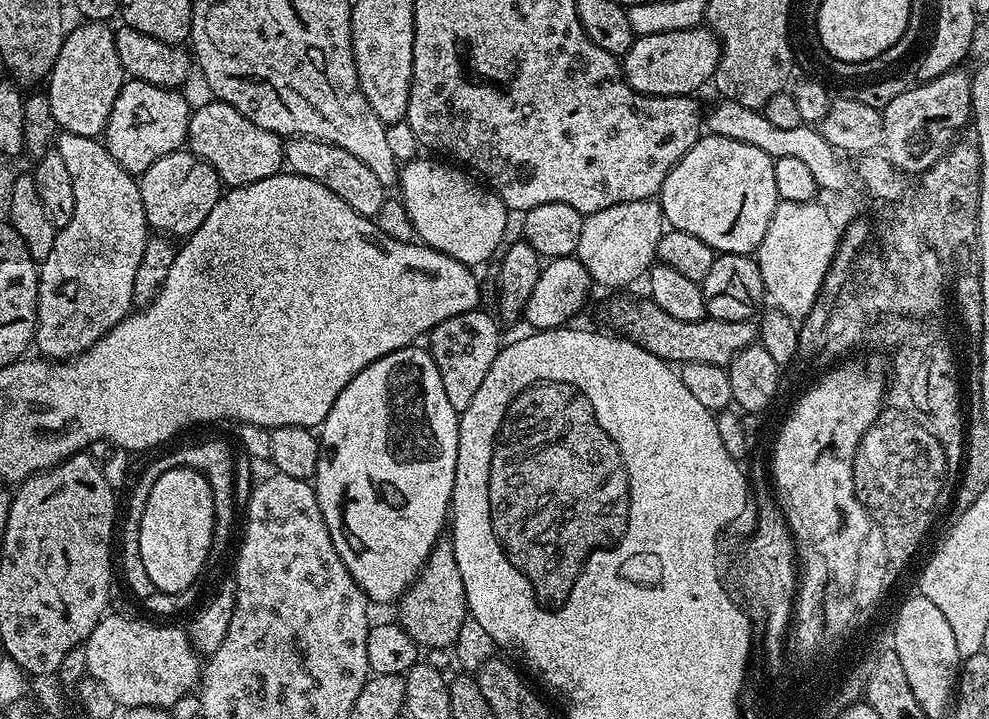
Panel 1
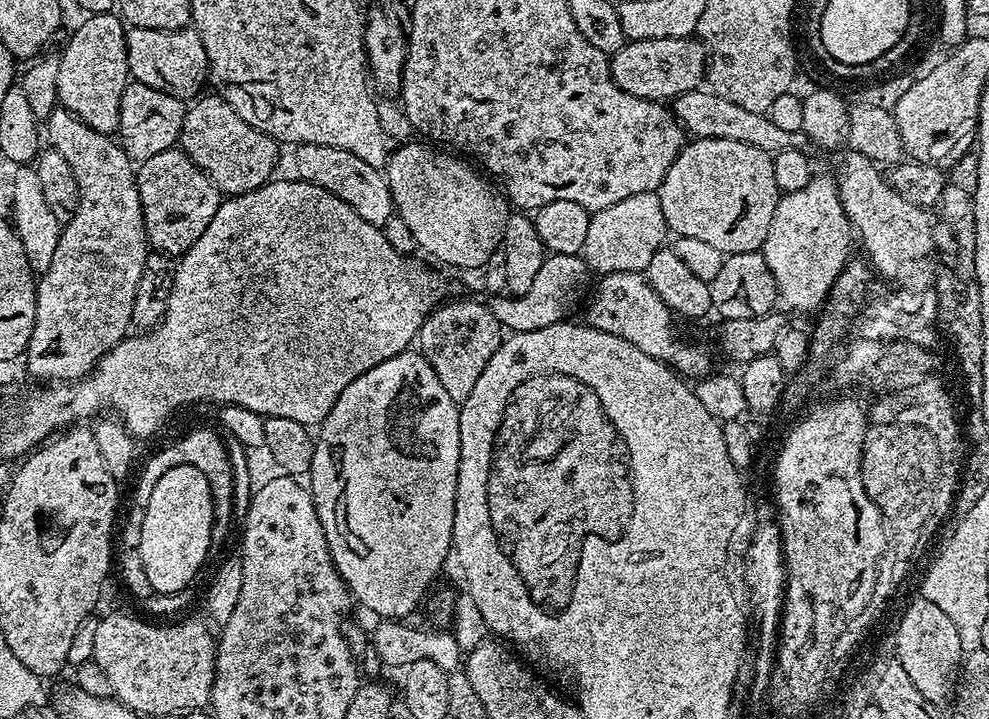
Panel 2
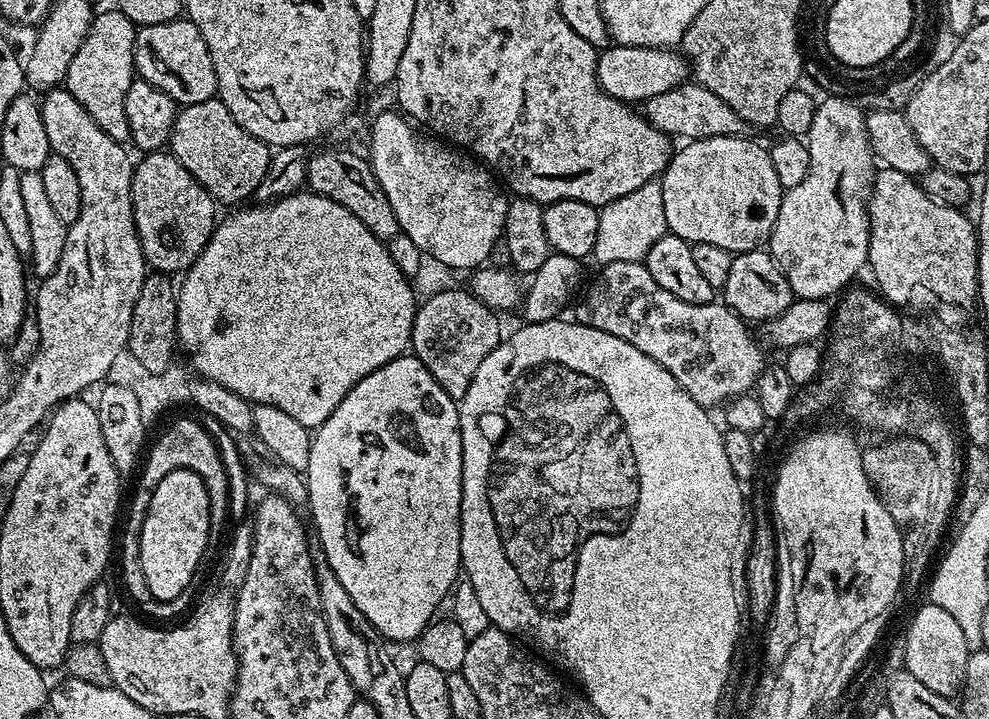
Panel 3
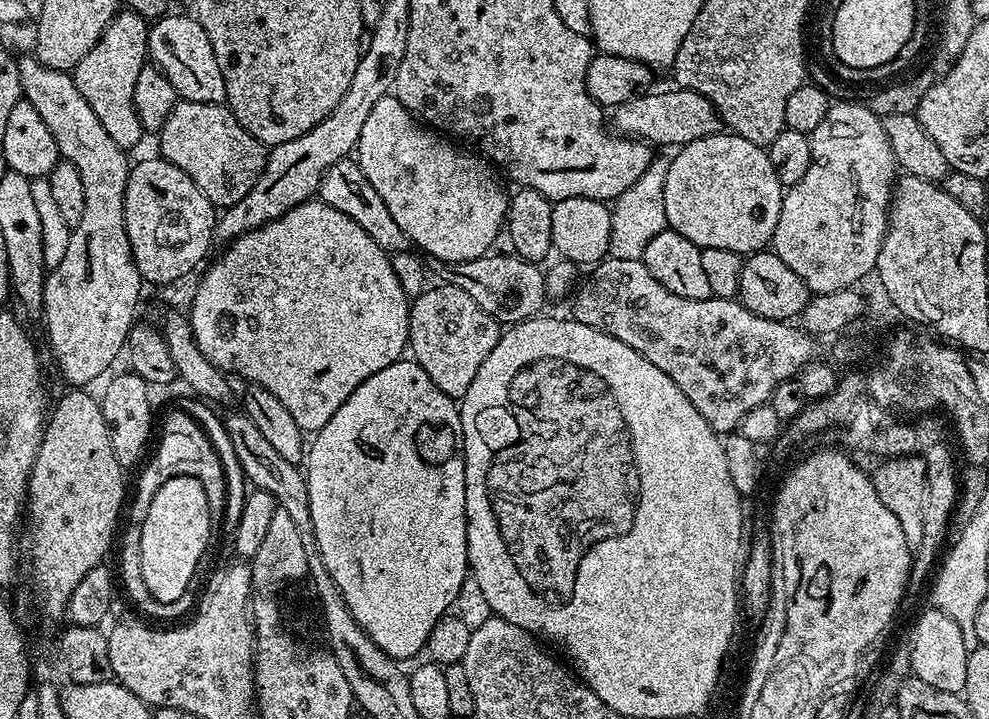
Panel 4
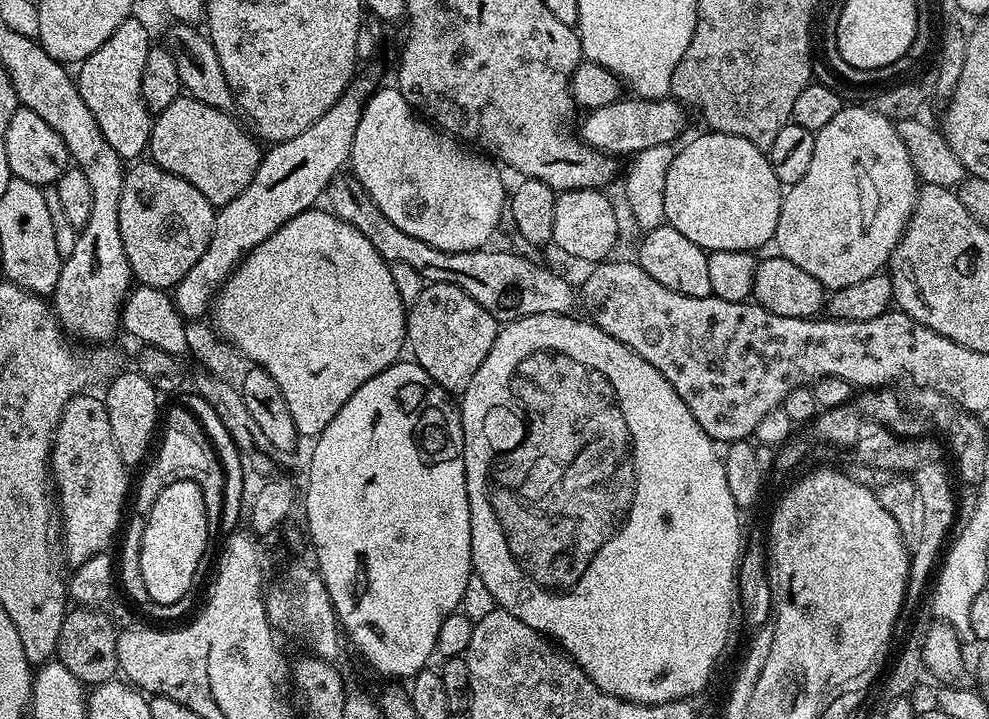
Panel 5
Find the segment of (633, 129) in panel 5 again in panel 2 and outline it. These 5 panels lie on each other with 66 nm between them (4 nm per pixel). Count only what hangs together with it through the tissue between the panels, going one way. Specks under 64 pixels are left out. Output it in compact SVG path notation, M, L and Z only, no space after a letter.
M697 90L677 96L671 101L671 110L676 119L683 125L689 137L709 140L710 138L726 138L730 142L746 142L746 146L758 146L758 150L775 154L787 148L807 149L810 141L805 132L781 130L774 122L770 122L767 114L745 110L735 102L729 102L711 90Z

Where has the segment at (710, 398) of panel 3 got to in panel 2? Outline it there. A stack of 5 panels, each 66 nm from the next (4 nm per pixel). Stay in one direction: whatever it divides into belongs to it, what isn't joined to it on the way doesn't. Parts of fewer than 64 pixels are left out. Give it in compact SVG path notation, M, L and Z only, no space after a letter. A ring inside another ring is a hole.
M605 272L595 281L586 300L589 328L614 334L650 354L656 360L663 360L669 368L681 377L699 378L713 371L712 356L700 344L691 344L676 333L677 321L674 313L658 298L654 286L650 286L644 272ZM600 280L600 281L598 281ZM596 288L596 289L595 289ZM673 320L673 321L672 321Z

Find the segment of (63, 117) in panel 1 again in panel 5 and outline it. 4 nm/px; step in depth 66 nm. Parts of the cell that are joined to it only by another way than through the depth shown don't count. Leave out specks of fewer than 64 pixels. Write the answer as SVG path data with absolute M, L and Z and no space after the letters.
M136 19L124 20L122 26L118 26L118 30L114 30L114 34L110 34L110 38L106 38L106 42L102 42L102 46L98 46L98 50L94 50L94 54L87 56L79 65L80 76L78 72L75 77L76 87L82 94L82 102L86 102L90 114L94 114L94 122L98 122L98 130L102 130L102 138L110 142L114 154L118 154L125 162L139 161L147 153L154 119L153 113L149 112L146 102L140 96L142 66L146 66L146 54L150 47L148 28L142 21Z

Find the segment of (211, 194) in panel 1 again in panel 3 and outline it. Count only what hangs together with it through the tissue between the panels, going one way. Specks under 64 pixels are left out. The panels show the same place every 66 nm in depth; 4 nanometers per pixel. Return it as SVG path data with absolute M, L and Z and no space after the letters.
M157 150L139 157L132 170L132 209L134 226L142 246L144 263L152 272L165 274L183 273L204 249L205 242L212 237L212 230L218 223L218 205L211 194L178 162L178 158L168 150Z

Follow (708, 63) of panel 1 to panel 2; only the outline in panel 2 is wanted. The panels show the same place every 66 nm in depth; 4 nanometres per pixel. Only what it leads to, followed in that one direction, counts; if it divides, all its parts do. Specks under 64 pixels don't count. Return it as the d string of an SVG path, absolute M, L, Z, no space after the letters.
M679 36L678 38L650 38L628 40L610 57L612 77L617 86L638 98L671 102L677 96L697 91L701 87L708 67L708 54L699 39Z

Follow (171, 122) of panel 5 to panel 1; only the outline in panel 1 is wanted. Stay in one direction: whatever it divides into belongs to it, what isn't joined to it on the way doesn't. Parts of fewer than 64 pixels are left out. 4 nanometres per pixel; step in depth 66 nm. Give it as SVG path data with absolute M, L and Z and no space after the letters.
M212 98L209 104L204 104L193 111L188 123L187 147L198 158L202 158L218 174L221 185L228 188L241 188L254 182L262 182L262 178L277 175L285 167L284 146L285 141L275 136L270 130L262 130L262 126L254 126L250 118L246 118L234 106Z

